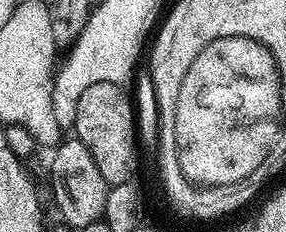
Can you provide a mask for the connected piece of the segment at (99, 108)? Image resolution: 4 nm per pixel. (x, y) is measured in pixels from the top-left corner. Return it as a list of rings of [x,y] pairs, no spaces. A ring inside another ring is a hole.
[[[95,83],[87,87],[76,105],[74,134],[88,148],[108,186],[130,184],[137,169],[135,119],[125,94],[126,90],[115,83]]]

